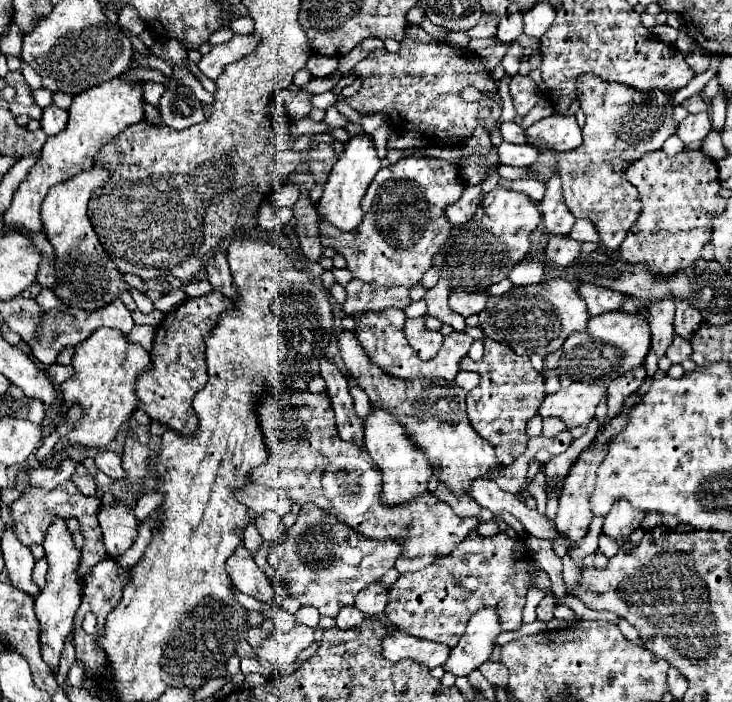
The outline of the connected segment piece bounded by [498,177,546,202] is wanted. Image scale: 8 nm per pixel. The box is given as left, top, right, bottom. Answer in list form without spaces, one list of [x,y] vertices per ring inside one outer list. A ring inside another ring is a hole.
[[[500,177],[498,186],[502,186],[502,188],[512,188],[512,190],[523,192],[528,195],[531,200],[537,202],[540,202],[543,199],[546,191],[545,185],[534,179],[508,180]]]

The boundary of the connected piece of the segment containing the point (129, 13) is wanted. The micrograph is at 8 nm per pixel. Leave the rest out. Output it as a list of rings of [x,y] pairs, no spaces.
[[[124,6],[124,8],[120,10],[118,22],[120,22],[122,28],[130,30],[132,34],[142,34],[142,30],[146,28],[144,22],[140,20],[140,14],[136,14],[136,8],[130,8],[130,6]]]

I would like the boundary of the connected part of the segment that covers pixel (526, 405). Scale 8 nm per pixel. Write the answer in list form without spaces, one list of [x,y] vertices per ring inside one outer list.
[[[488,338],[484,340],[482,360],[474,362],[468,356],[464,356],[460,360],[460,368],[480,374],[482,382],[466,396],[468,418],[472,428],[494,446],[496,456],[502,464],[512,464],[520,454],[524,454],[528,442],[526,422],[538,412],[546,396],[542,374],[532,368],[528,356],[516,356],[506,344]]]

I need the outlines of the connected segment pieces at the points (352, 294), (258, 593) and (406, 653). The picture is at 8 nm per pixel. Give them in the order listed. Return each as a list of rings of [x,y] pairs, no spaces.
[[[358,278],[346,284],[346,302],[344,312],[366,312],[366,310],[384,310],[388,306],[406,308],[410,304],[410,292],[404,286],[394,288],[376,288]]]
[[[238,546],[234,550],[234,554],[226,562],[226,570],[228,570],[230,578],[234,580],[234,586],[240,592],[244,592],[244,594],[248,594],[260,602],[272,602],[274,600],[274,590],[272,590],[268,578],[256,566],[254,556],[244,546]]]
[[[392,632],[392,634],[384,636],[384,640],[382,640],[382,654],[386,654],[386,658],[392,662],[410,658],[416,664],[432,670],[432,668],[444,664],[444,660],[450,654],[450,648],[444,644],[438,644],[438,642],[414,638],[404,632]]]

